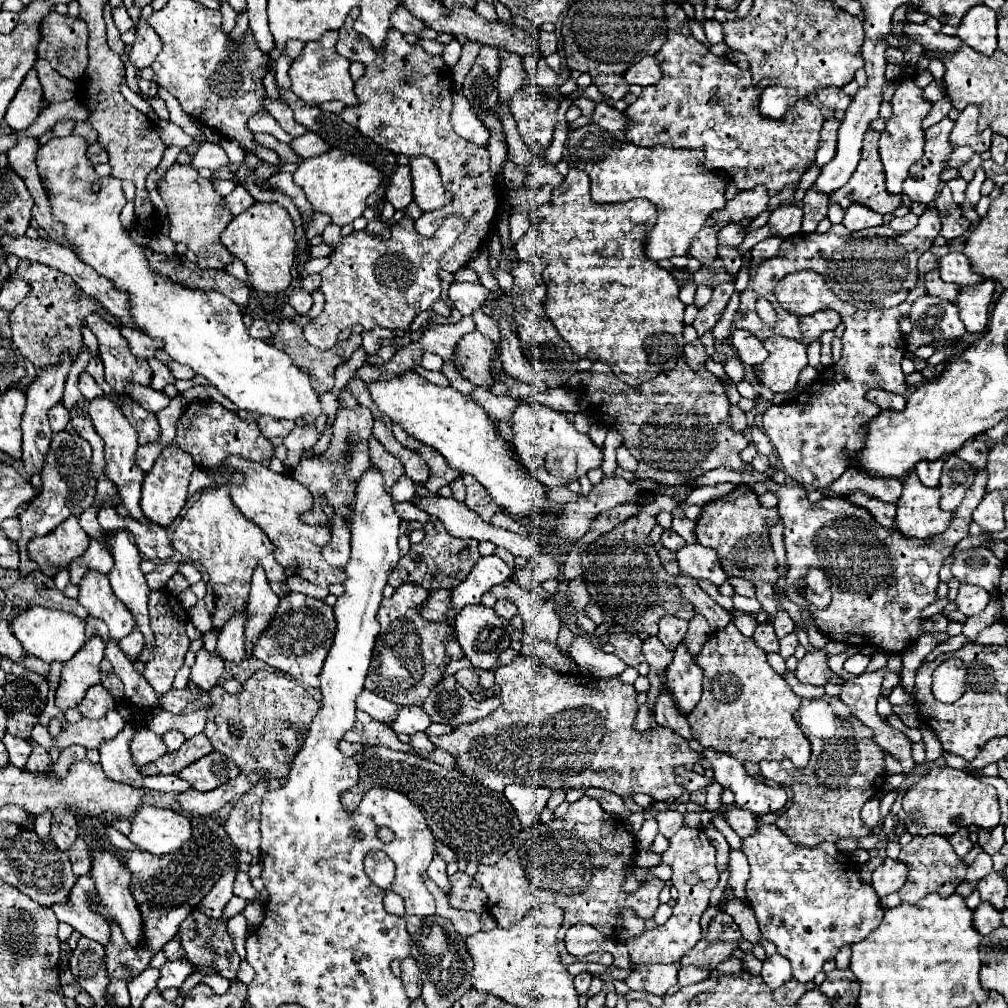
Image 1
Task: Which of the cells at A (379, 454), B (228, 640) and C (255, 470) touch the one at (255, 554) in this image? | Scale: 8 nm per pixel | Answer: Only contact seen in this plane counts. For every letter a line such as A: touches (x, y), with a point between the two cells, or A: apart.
A: apart
B: touches (231, 617)
C: touches (250, 521)

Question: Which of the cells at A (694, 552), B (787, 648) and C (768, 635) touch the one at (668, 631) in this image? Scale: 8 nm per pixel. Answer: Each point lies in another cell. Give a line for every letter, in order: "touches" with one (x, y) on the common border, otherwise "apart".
A: apart
B: apart
C: apart

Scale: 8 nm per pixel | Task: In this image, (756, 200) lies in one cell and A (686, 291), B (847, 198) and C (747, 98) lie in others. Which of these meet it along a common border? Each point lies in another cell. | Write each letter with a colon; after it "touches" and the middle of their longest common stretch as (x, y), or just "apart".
A: apart
B: apart
C: touches (759, 184)

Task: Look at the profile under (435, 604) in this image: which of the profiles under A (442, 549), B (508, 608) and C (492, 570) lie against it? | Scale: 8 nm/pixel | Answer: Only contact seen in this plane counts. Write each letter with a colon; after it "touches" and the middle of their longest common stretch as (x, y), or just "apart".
A: touches (439, 589)
B: apart
C: touches (449, 607)

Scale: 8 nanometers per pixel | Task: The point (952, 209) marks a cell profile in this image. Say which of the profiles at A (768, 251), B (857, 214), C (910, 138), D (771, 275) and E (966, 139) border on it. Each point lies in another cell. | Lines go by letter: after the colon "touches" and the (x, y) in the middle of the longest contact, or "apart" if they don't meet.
A: apart
B: apart
C: apart
D: touches (938, 217)
E: apart

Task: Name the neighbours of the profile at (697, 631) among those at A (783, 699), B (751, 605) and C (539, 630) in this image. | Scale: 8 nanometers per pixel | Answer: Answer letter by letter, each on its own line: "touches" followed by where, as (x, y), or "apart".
A: touches (702, 644)
B: apart
C: apart

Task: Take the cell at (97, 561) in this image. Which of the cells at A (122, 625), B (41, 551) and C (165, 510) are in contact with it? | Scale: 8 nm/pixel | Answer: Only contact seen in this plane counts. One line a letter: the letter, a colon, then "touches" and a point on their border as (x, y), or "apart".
A: touches (90, 570)
B: touches (79, 555)
C: apart

